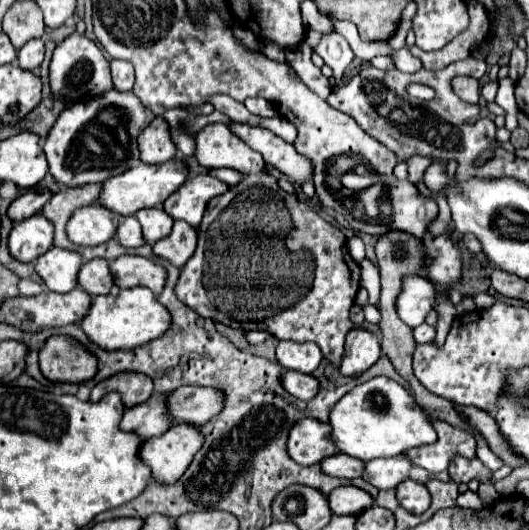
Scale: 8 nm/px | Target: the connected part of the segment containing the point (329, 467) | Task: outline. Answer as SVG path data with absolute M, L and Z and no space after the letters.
M344 453L330 455L320 463L324 475L340 479L360 477L360 465L364 465L364 461L356 461L356 457L344 457Z

